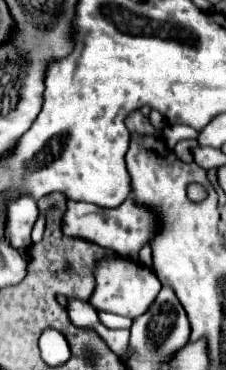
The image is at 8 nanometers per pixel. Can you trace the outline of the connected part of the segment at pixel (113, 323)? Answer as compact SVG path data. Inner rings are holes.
M98 311L98 317L102 324L110 329L130 329L133 320L105 311Z

